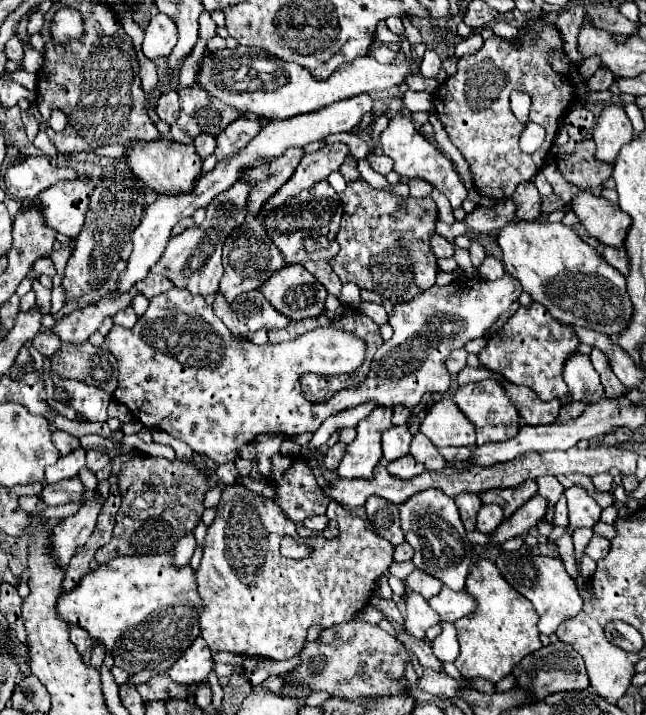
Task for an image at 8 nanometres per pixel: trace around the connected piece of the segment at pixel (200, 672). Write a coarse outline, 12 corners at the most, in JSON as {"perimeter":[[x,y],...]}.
{"perimeter":[[200,636],[170,668],[182,684],[204,684],[212,654]]}

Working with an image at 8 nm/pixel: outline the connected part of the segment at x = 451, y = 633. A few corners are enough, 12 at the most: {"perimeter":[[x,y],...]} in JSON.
{"perimeter":[[442,624],[442,634],[432,640],[440,662],[454,662],[460,654],[456,628]]}

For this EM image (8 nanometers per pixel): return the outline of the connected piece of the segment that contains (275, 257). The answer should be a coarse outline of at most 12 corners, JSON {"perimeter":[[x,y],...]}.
{"perimeter":[[256,218],[226,238],[218,292],[232,304],[286,266]]}

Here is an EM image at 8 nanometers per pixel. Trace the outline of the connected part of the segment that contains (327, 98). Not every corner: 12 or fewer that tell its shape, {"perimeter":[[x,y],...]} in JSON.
{"perimeter":[[262,48],[206,52],[198,86],[240,114],[286,120],[398,86],[412,58],[362,56],[328,80]]}

